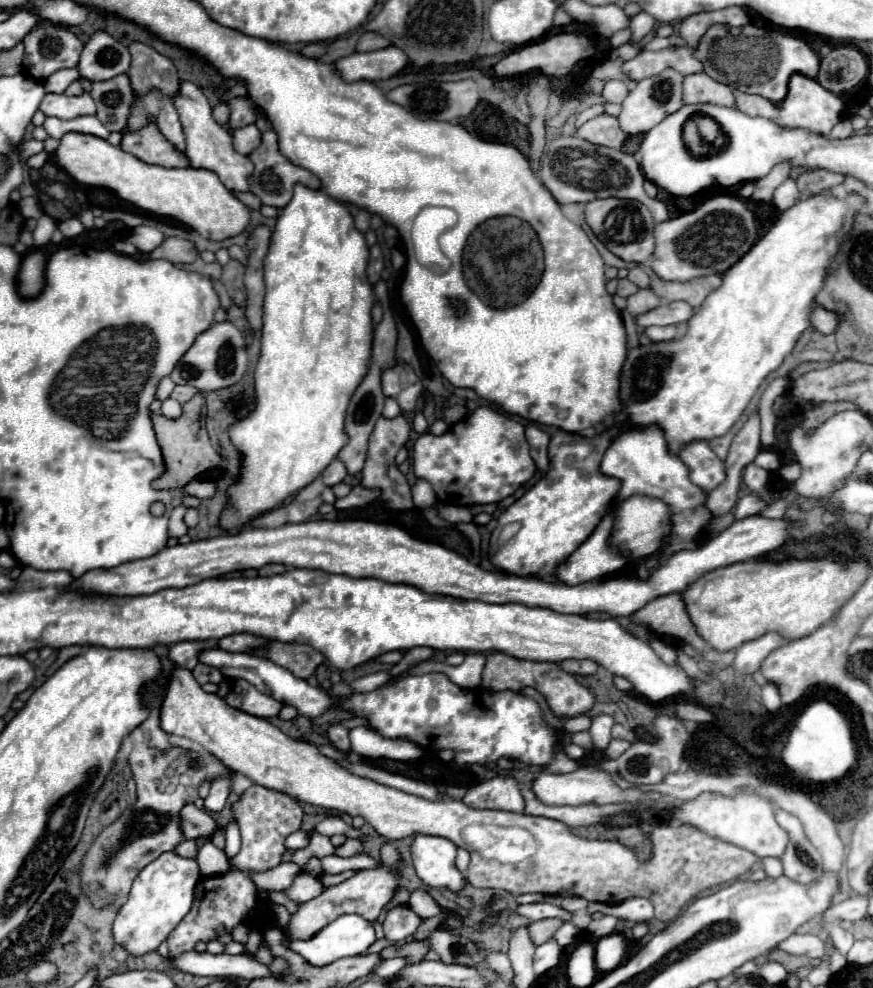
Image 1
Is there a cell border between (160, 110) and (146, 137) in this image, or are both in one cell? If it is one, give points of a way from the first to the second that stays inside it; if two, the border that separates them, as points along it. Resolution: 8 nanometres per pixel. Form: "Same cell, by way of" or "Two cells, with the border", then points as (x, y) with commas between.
Two cells, with the border (126, 129), (136, 132), (140, 128), (145, 127), (146, 124), (149, 124), (150, 120), (154, 119), (166, 140), (178, 152), (185, 153)

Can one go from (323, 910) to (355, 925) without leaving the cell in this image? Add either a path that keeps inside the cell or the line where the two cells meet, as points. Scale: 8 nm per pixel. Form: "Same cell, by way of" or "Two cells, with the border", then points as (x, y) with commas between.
Two cells, with the border (312, 936), (342, 914), (358, 914), (358, 916), (362, 916), (362, 918), (374, 923)

